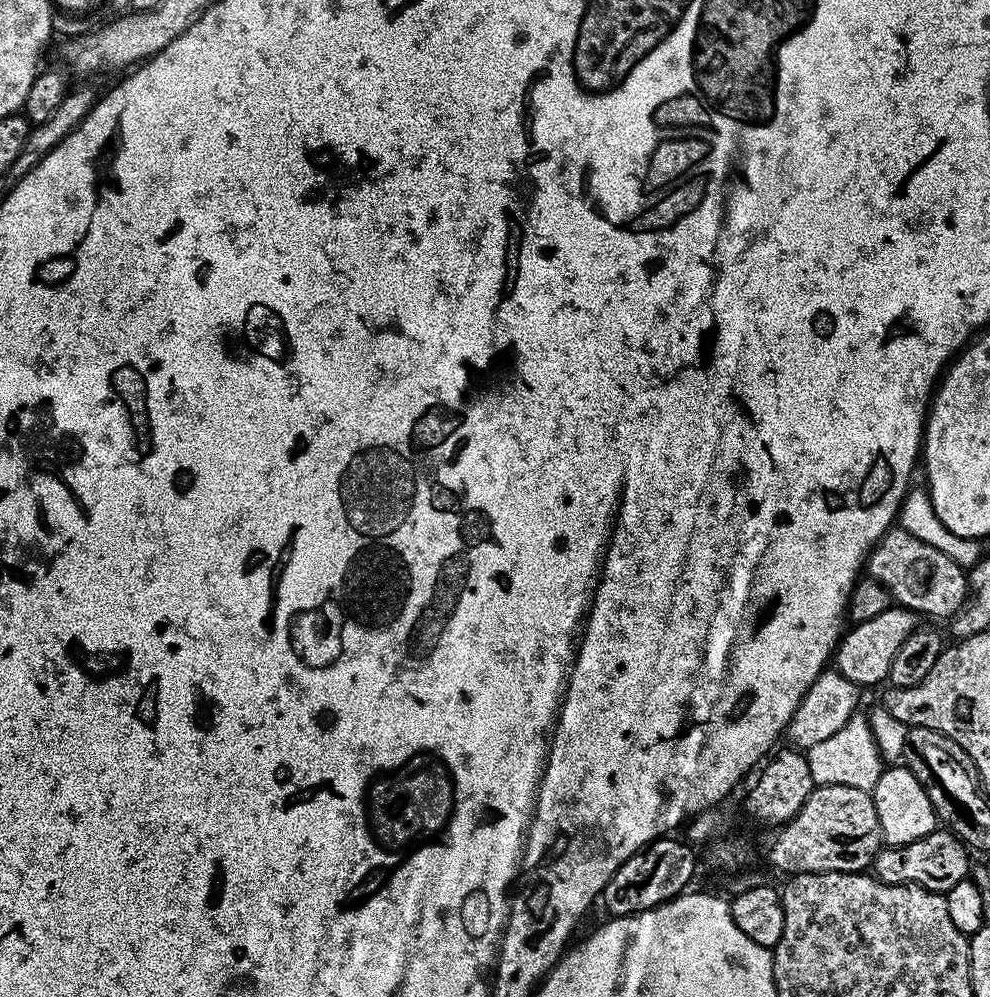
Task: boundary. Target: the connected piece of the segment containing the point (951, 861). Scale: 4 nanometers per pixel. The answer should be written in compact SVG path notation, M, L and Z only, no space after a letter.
M937 830L909 844L881 847L874 861L874 875L884 884L918 884L931 892L947 894L958 882L969 879L970 849L955 831Z

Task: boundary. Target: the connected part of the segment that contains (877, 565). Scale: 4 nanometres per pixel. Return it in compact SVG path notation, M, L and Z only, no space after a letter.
M899 526L889 528L882 539L876 543L872 553L868 555L866 572L871 579L886 586L889 597L899 607L908 608L921 617L951 618L970 599L966 569L958 566L954 558L946 558L942 550L934 550L934 546L926 546L926 542L914 538L914 534Z

